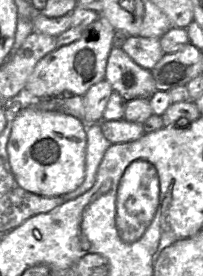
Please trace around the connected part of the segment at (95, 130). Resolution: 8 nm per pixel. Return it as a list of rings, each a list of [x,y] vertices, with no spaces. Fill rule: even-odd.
[[[100,123],[87,125],[85,177],[75,190],[62,195],[64,201],[69,201],[80,196],[94,185],[98,167],[110,145],[112,145],[111,142],[102,133]]]

